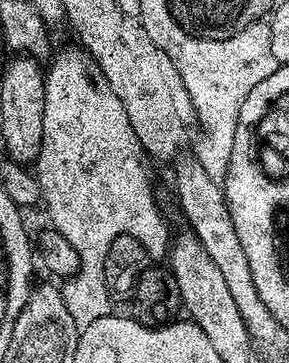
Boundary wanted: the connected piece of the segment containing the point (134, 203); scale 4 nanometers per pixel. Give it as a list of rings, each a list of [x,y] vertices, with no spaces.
[[[73,47],[57,50],[51,56],[44,77],[46,109],[42,113],[42,149],[34,164],[34,174],[40,182],[43,206],[48,206],[48,215],[52,218],[51,226],[70,241],[78,255],[84,255],[82,267],[88,267],[88,271],[100,267],[100,259],[106,261],[104,247],[110,249],[114,237],[119,235],[134,237],[146,249],[149,260],[160,261],[163,255],[165,258],[169,254],[170,234],[152,192],[152,179],[140,164],[142,155],[136,134],[126,113],[120,109],[118,97],[92,80],[85,52]]]

